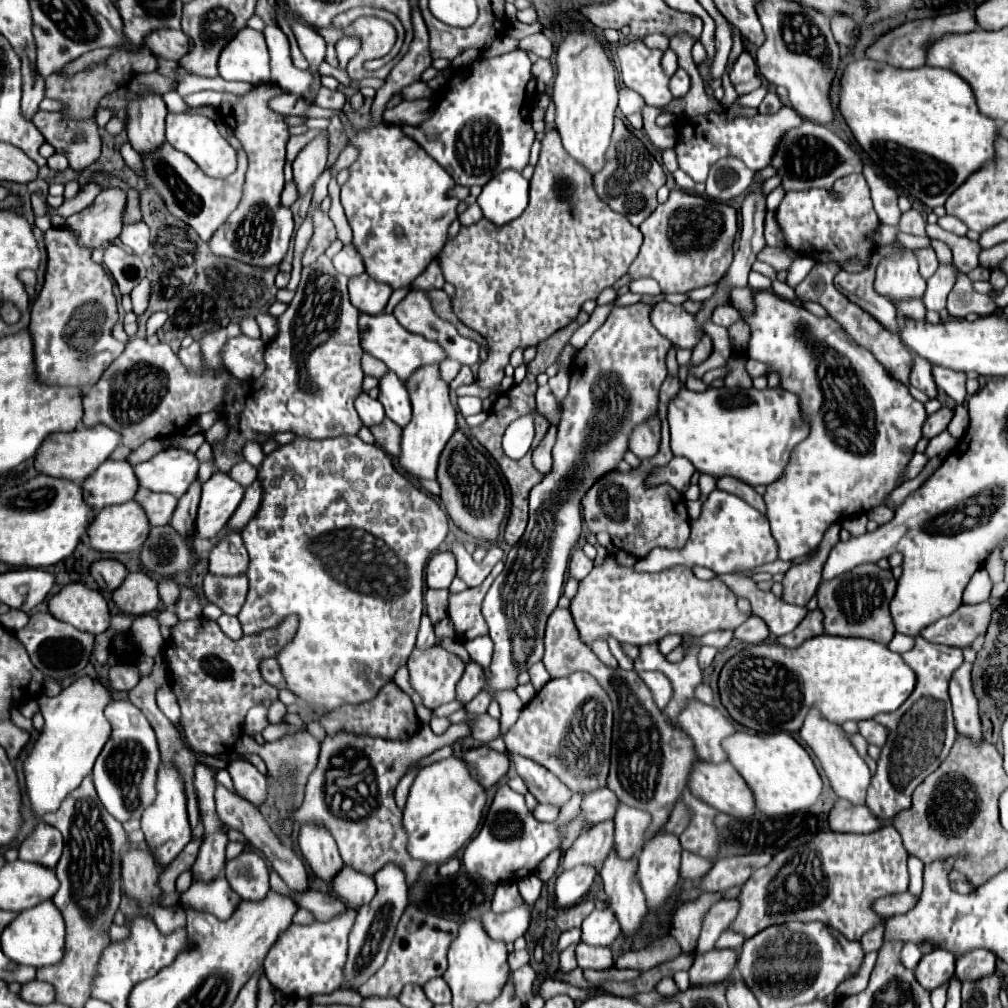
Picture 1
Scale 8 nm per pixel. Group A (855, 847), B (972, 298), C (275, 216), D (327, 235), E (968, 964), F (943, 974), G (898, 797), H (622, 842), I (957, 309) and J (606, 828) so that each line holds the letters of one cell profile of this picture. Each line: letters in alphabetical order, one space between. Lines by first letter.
A
B I
C
D
E
F
G
H
J

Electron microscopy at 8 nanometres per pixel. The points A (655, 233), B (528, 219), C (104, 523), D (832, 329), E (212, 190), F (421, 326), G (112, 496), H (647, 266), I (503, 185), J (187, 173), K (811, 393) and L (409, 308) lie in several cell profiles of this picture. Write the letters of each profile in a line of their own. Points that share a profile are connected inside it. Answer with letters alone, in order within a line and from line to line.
A H
B
C
D K
E J
F L
G
I

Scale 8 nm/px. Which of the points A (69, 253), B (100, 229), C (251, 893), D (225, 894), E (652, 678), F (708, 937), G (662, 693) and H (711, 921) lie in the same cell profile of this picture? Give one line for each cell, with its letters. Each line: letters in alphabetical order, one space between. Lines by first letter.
A
B
C
D
E G
F H

